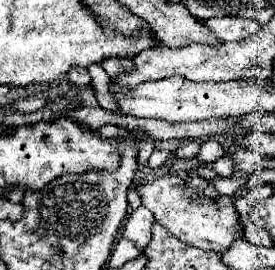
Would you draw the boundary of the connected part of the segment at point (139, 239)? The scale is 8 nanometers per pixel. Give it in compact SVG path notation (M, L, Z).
M139 206L139 208L133 210L127 220L127 224L123 226L123 238L133 242L141 252L145 250L145 246L151 242L151 226L153 226L155 218L153 214Z

